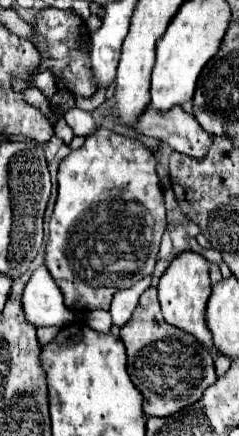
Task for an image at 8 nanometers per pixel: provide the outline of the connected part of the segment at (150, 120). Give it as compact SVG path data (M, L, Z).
M149 104L147 112L139 116L139 124L135 124L133 130L137 134L157 138L169 144L175 152L191 158L203 158L211 146L211 136L181 106L175 106L167 112L155 112Z

